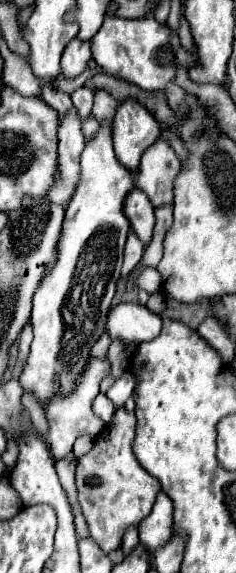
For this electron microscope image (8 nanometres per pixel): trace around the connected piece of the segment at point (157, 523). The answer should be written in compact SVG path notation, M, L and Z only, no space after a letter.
M161 490L151 514L139 524L139 538L141 544L149 546L149 552L157 552L167 544L171 536L171 524L173 524L173 504L169 496Z

